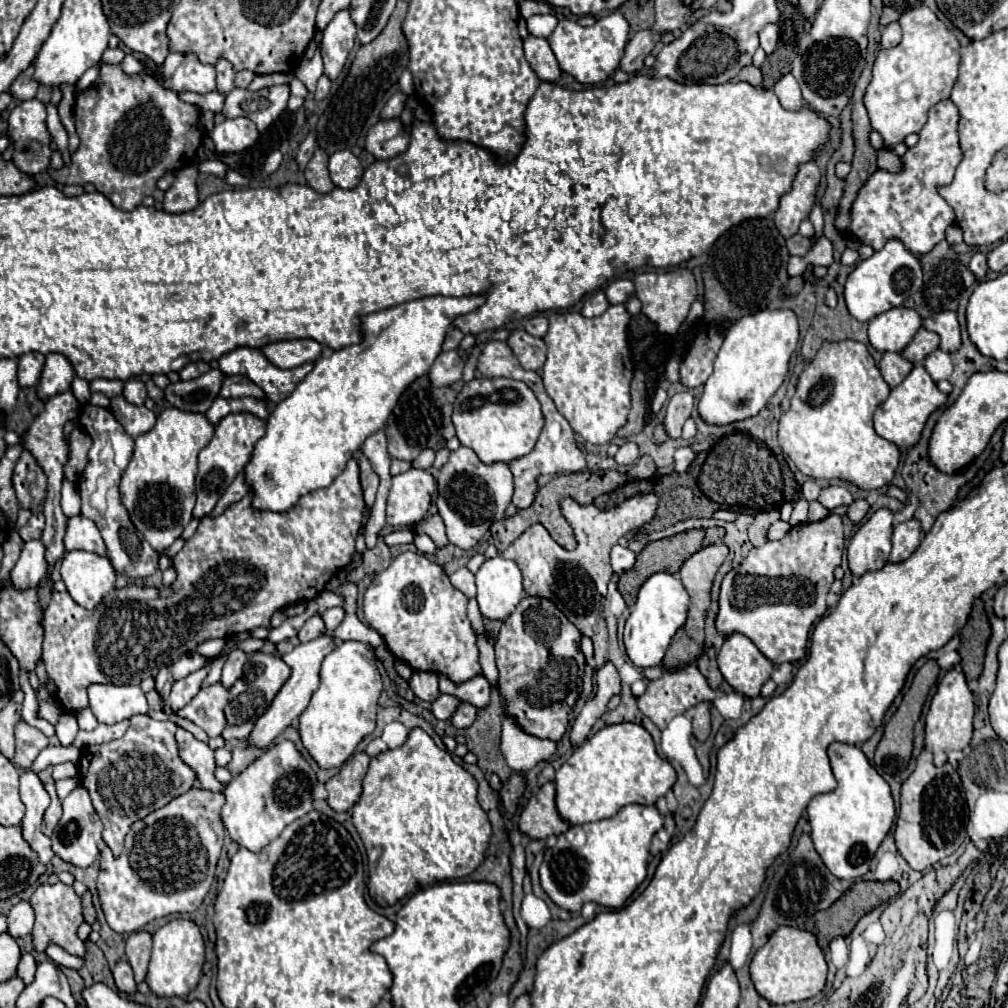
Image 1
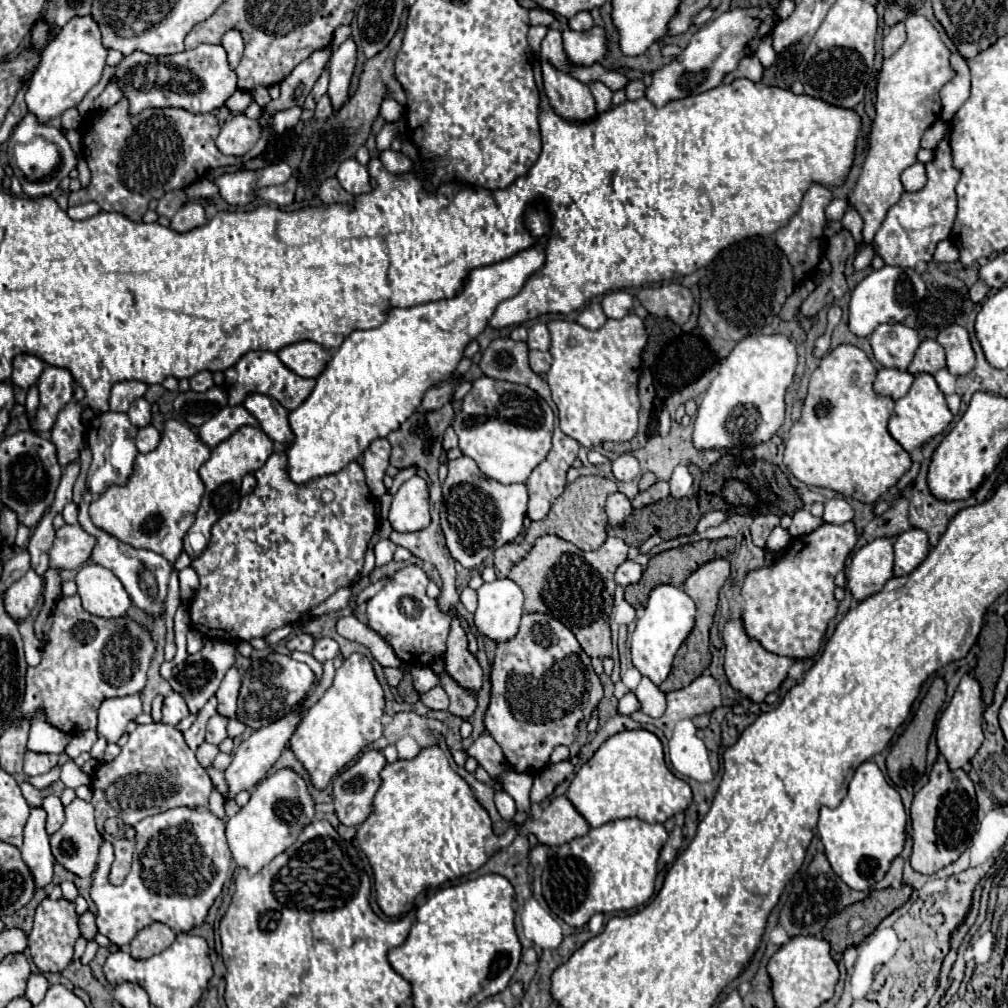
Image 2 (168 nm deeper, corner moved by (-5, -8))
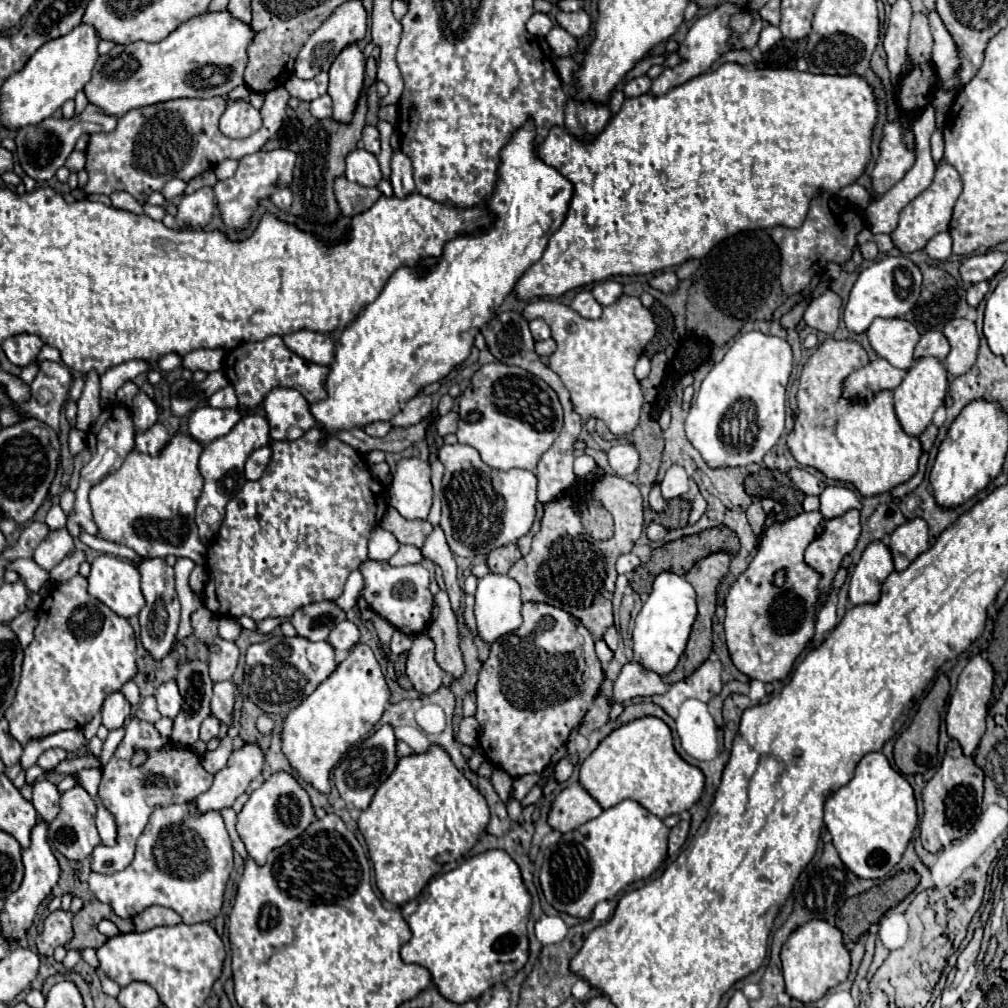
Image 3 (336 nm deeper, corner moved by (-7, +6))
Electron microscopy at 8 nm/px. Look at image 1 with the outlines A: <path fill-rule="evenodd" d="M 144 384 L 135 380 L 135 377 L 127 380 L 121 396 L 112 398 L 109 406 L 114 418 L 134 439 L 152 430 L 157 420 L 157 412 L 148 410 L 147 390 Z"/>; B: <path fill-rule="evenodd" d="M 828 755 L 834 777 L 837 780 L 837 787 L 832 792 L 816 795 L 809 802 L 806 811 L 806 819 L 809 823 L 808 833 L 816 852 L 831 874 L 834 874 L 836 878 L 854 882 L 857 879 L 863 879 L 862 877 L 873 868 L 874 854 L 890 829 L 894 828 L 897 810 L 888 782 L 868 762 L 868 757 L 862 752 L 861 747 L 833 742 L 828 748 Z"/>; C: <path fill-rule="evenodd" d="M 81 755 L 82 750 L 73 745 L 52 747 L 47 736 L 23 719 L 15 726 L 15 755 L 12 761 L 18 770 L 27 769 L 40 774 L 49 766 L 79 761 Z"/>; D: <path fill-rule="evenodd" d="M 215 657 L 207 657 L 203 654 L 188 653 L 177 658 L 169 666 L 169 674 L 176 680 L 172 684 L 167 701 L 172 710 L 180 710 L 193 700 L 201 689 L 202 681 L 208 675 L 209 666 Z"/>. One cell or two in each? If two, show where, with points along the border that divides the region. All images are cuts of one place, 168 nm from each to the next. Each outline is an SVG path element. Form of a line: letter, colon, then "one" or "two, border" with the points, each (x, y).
A: two, border (121, 395), (134, 405), (146, 404)
B: one
C: two, border (49, 745), (35, 757), (29, 769)
D: two, border (209, 662), (202, 668), (176, 681)

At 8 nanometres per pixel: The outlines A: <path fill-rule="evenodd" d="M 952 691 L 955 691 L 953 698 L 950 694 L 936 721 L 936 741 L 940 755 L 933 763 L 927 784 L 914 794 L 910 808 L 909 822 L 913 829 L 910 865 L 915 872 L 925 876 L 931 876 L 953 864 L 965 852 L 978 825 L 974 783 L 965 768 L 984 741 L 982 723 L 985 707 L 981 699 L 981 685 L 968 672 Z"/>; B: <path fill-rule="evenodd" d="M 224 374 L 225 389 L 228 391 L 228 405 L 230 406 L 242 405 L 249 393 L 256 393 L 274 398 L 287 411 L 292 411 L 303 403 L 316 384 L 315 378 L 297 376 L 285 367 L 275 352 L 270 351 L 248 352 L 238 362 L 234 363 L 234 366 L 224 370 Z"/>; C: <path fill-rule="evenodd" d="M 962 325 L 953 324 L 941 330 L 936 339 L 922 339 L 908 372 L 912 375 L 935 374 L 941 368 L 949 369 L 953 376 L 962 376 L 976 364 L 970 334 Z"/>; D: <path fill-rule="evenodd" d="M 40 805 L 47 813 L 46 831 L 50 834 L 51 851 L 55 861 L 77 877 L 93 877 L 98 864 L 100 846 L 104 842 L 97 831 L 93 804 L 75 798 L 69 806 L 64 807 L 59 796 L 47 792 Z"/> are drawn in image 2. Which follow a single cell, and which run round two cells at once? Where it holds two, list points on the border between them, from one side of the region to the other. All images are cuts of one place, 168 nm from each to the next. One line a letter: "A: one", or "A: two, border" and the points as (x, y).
A: two, border (940, 755), (944, 758), (949, 768), (964, 768)
B: one
C: two, border (936, 339), (944, 350), (946, 366)
D: two, border (64, 807), (64, 821), (50, 835)

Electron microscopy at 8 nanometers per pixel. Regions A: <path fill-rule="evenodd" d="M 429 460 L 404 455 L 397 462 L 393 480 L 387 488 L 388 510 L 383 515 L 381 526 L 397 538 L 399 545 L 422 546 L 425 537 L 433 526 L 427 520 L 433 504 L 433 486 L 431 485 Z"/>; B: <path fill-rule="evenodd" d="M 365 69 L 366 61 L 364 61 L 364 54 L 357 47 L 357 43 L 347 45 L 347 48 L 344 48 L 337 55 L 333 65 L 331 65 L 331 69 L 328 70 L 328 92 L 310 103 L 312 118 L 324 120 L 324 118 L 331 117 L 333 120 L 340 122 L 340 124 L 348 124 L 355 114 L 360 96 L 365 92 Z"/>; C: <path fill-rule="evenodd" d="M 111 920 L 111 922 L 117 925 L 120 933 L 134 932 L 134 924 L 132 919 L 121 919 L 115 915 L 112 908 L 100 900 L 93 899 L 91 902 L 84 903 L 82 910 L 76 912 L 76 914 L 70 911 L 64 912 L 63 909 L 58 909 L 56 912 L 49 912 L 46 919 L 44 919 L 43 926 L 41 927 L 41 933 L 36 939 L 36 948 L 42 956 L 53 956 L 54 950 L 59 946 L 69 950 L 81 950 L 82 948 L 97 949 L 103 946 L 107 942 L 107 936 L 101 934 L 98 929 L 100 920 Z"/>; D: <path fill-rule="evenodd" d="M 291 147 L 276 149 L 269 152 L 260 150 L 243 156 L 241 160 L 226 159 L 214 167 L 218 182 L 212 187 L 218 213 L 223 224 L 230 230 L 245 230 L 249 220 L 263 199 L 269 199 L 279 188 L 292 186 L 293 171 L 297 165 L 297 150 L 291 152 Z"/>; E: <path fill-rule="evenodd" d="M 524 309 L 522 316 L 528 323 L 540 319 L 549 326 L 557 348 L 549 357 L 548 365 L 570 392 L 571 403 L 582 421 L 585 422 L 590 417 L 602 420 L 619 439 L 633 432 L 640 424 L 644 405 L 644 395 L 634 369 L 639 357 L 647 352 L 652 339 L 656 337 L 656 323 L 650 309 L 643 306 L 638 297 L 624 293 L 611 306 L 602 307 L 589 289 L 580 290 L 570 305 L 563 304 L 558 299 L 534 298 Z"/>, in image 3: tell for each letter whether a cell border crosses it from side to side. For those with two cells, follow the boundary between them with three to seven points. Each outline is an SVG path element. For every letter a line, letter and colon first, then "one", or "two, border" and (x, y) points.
A: two, border (389, 506), (405, 518), (426, 519)
B: two, border (327, 93), (332, 102), (331, 116)
C: two, border (74, 914), (71, 918), (72, 935), (64, 945)
D: two, border (238, 161), (235, 171), (229, 177), (218, 181)
E: two, border (569, 307), (572, 307), (581, 316), (590, 319), (598, 317), (602, 307)

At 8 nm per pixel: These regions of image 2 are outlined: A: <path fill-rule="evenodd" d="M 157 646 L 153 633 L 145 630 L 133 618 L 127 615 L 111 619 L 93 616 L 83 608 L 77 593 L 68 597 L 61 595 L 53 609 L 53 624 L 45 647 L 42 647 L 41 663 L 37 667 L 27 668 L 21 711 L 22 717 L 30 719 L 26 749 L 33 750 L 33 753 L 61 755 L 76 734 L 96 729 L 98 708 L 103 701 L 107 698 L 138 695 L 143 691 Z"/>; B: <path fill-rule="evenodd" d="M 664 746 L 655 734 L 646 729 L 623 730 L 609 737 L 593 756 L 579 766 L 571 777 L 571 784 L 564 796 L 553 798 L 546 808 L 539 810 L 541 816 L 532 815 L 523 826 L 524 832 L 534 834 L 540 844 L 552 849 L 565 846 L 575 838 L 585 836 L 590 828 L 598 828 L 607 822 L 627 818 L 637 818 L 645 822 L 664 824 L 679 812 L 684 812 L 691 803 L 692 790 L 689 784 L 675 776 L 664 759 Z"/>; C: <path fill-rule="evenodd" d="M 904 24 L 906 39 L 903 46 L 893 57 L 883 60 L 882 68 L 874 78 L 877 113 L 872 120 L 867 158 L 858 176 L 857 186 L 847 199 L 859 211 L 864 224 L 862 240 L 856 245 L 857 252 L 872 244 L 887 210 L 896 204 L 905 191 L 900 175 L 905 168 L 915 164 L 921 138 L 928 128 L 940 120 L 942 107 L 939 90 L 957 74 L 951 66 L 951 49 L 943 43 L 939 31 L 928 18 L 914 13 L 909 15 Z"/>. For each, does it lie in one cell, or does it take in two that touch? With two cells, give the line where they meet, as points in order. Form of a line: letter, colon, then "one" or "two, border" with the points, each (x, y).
A: two, border (32, 719), (33, 714), (41, 708), (50, 723), (71, 737)
B: two, border (565, 795), (574, 809), (590, 827)
C: one

